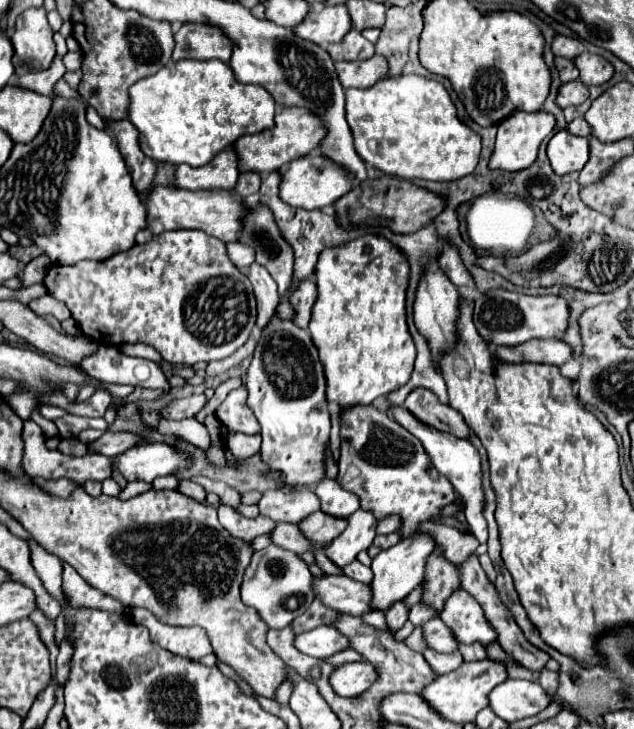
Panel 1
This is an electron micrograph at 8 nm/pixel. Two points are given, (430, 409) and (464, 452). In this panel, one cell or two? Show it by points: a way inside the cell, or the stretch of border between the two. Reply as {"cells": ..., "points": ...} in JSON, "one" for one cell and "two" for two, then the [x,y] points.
{"cells":"two","points":[[404,405],[407,407],[407,410],[410,410],[417,418],[420,418],[421,422],[437,427],[439,430],[456,434],[459,438],[468,438]]}

